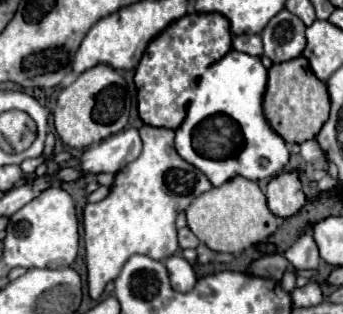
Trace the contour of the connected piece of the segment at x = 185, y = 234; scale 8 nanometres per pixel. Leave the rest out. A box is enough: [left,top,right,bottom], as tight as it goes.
[177,226,199,248]

